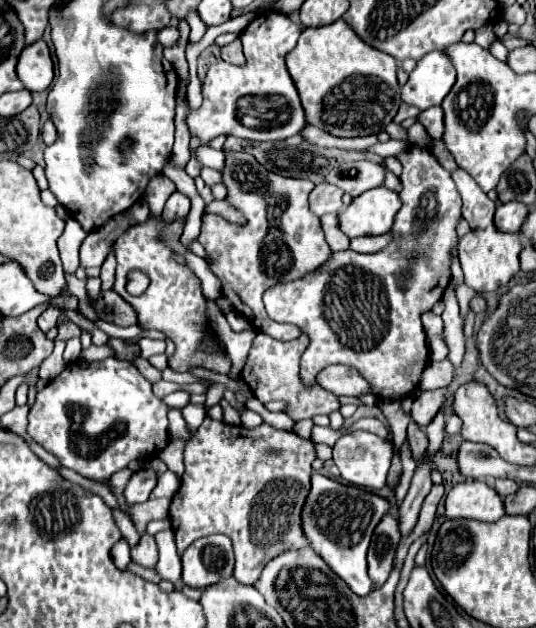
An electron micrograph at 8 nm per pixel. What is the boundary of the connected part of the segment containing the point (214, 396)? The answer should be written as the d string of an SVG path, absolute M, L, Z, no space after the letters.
M213 383L212 386L209 388L206 394L206 401L205 406L207 410L215 405L218 404L223 397L223 393L226 390L226 386L221 383Z

